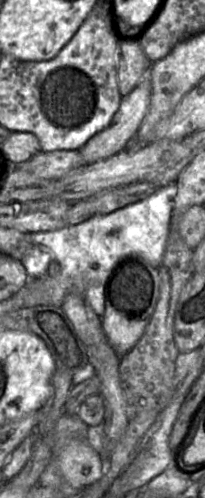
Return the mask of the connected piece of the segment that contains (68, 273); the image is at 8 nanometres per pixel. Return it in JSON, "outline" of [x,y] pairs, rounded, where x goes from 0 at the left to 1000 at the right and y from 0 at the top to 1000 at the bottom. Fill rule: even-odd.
{"outline":[[[834,367],[771,378],[756,388],[707,402],[634,410],[527,430],[468,432],[366,452],[327,452],[317,458],[137,468],[151,476],[151,500],[102,522],[141,560],[190,560],[180,568],[234,568],[239,608],[195,612],[254,612],[298,616],[312,598],[346,584],[390,590],[488,639],[512,627],[512,572],[566,524],[620,512],[659,510],[707,520],[732,532],[771,538],[790,526],[815,476],[824,468],[849,402],[863,392],[863,369]],[[249,524],[268,524],[302,540],[293,560],[254,560],[229,554]]]}

